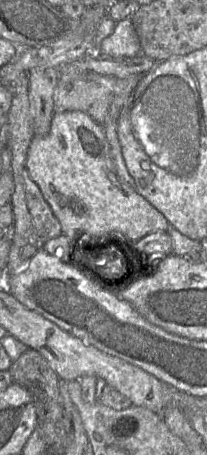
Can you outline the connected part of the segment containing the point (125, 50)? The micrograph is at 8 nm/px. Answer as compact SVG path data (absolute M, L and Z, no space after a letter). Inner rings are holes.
M130 18L116 22L111 35L99 42L97 53L109 58L129 58L141 53L140 40Z

